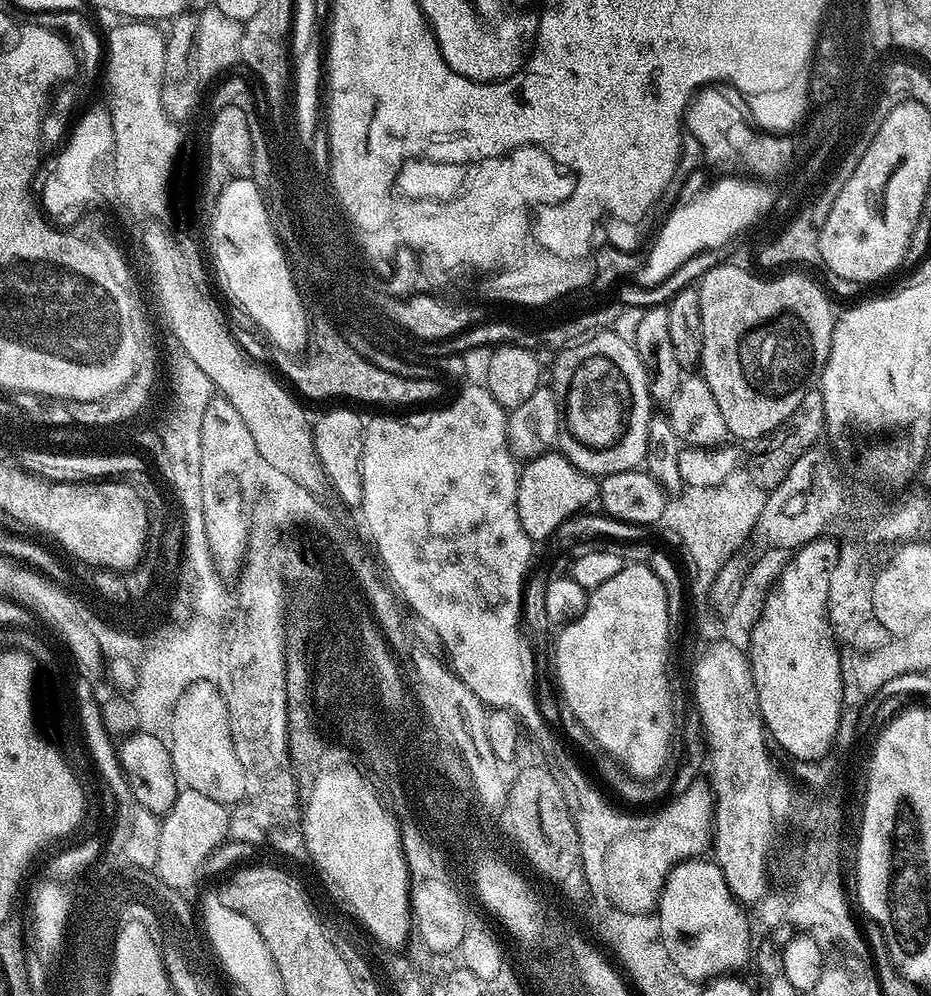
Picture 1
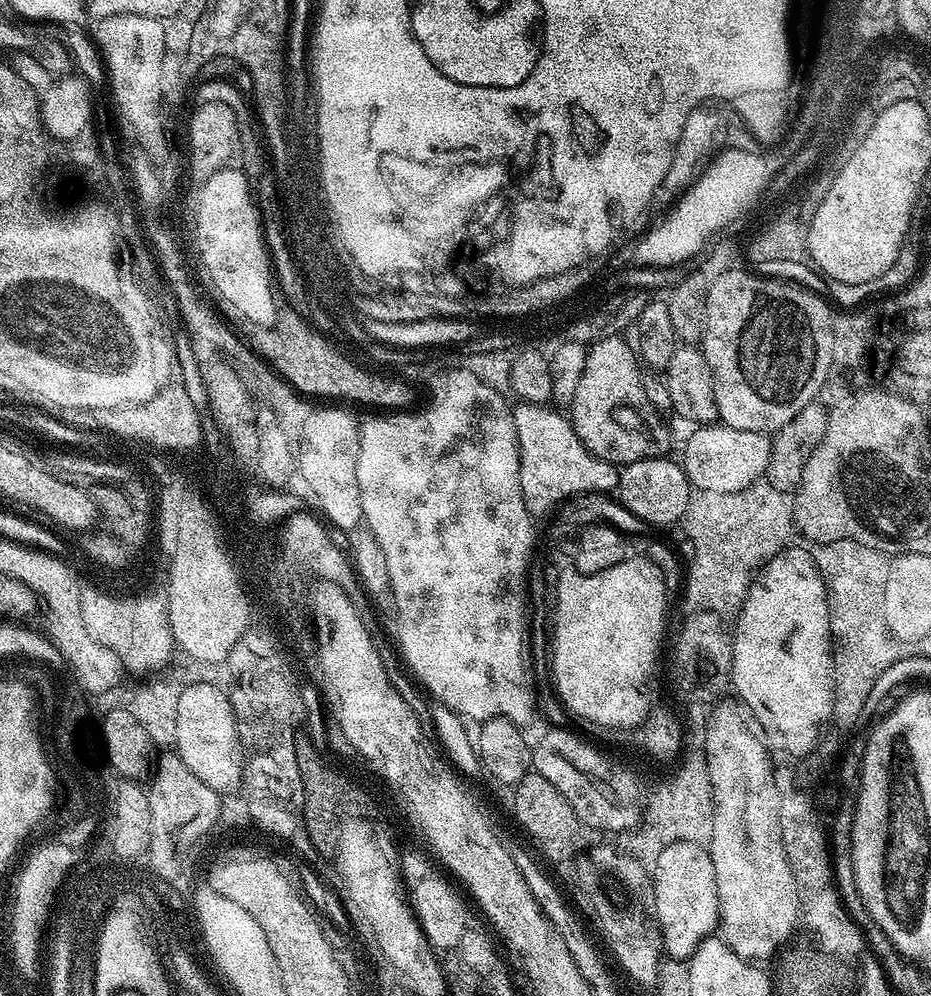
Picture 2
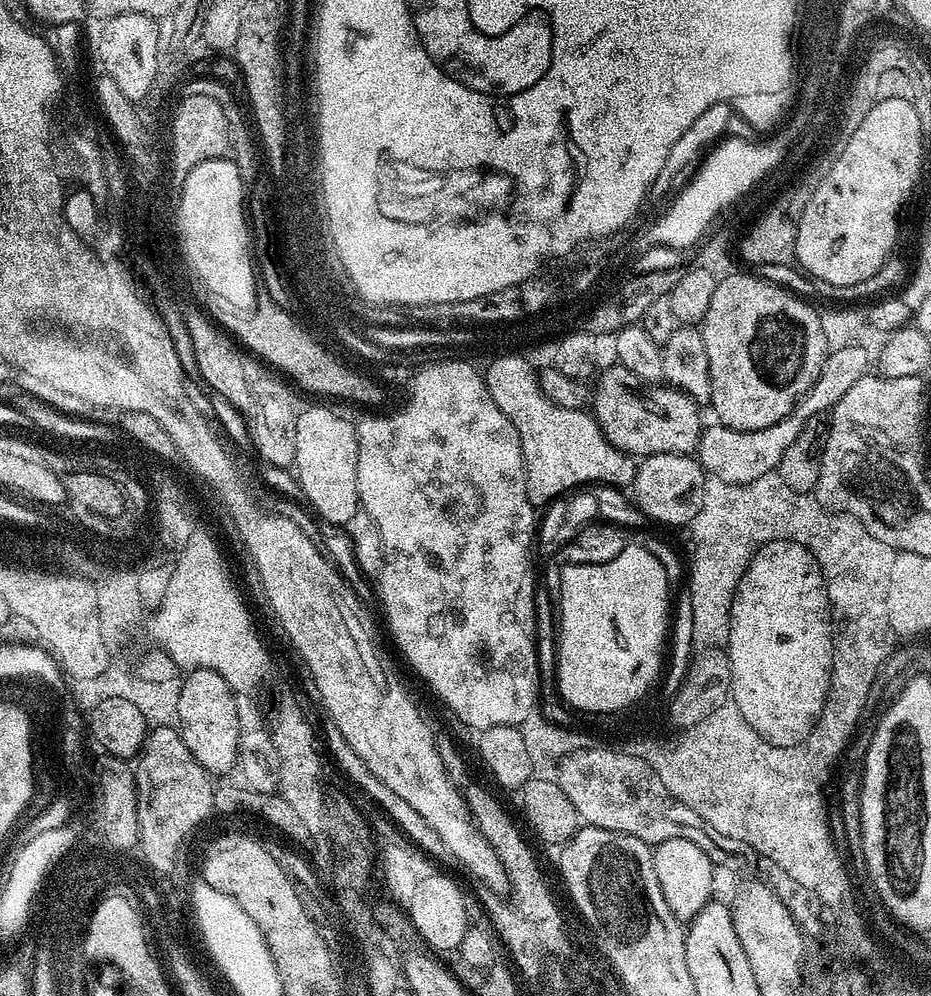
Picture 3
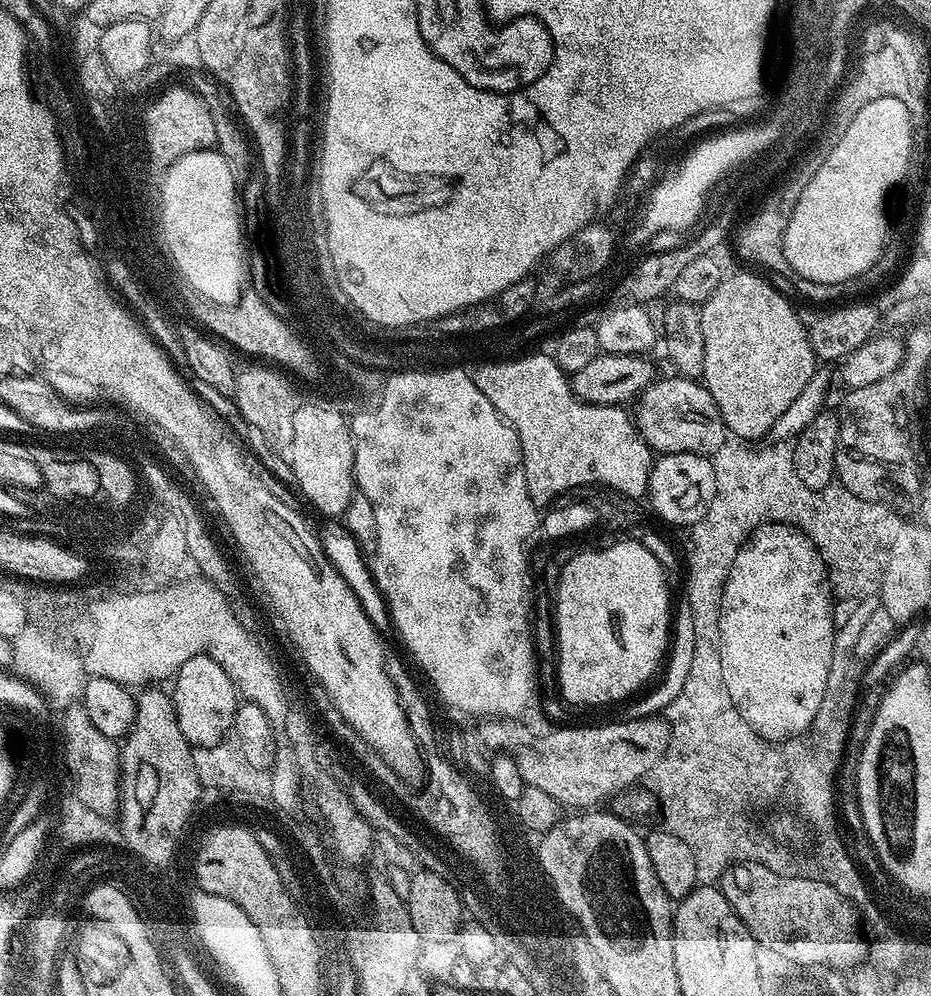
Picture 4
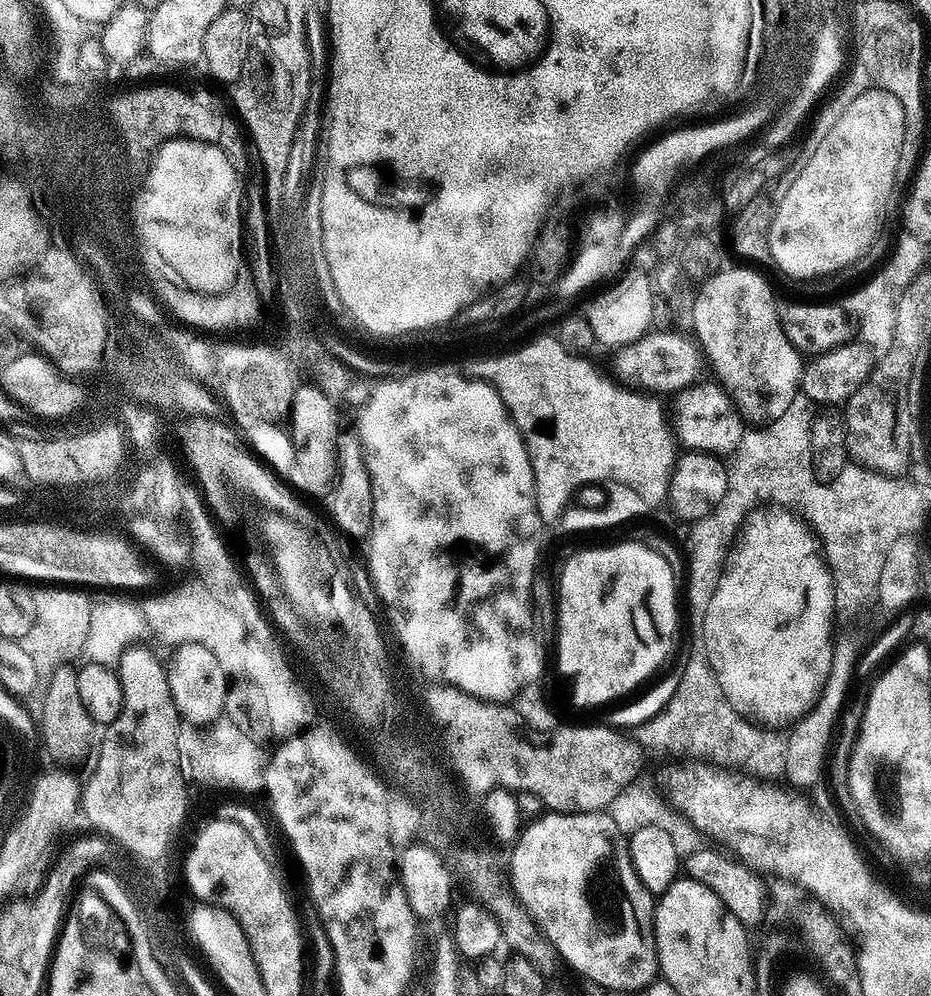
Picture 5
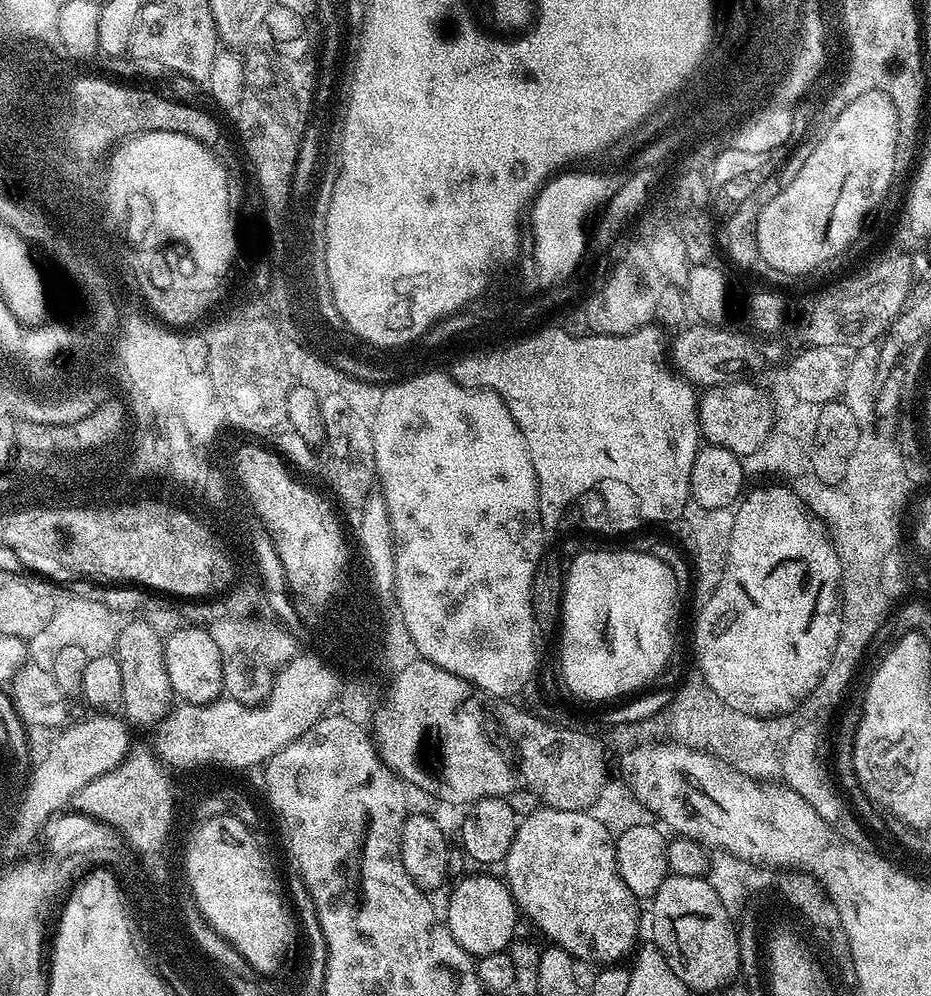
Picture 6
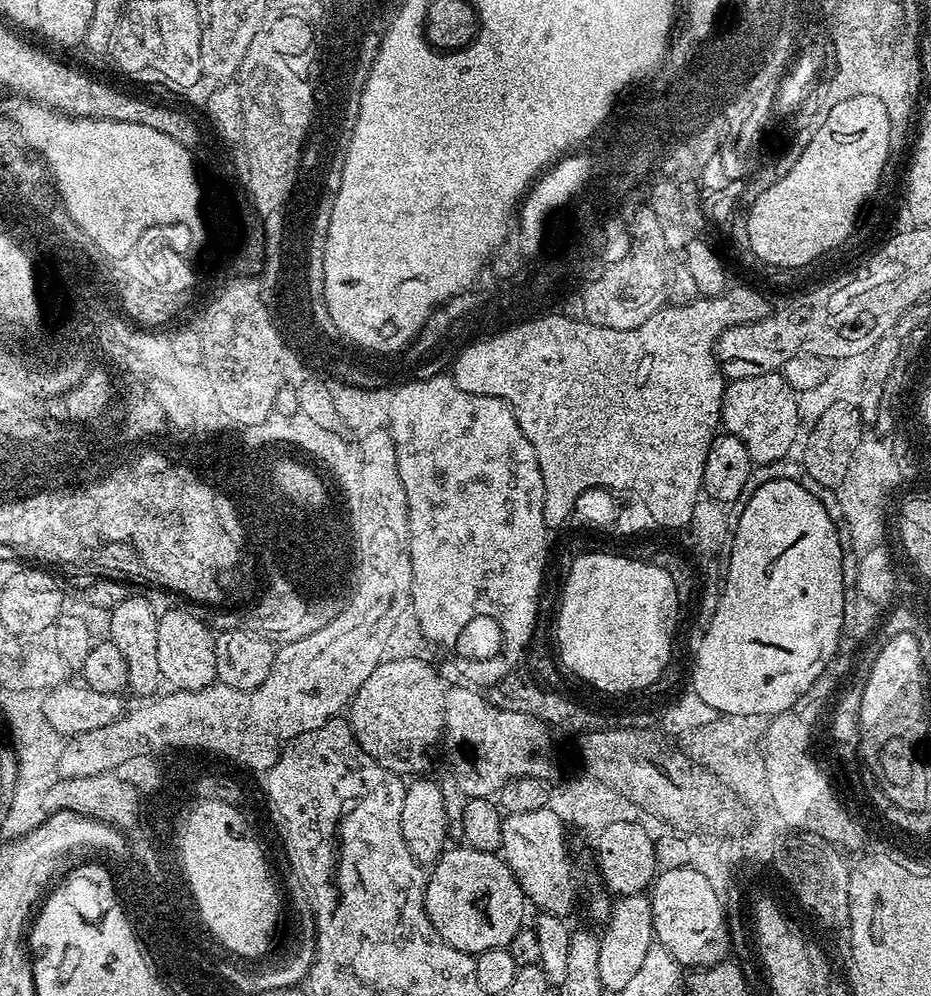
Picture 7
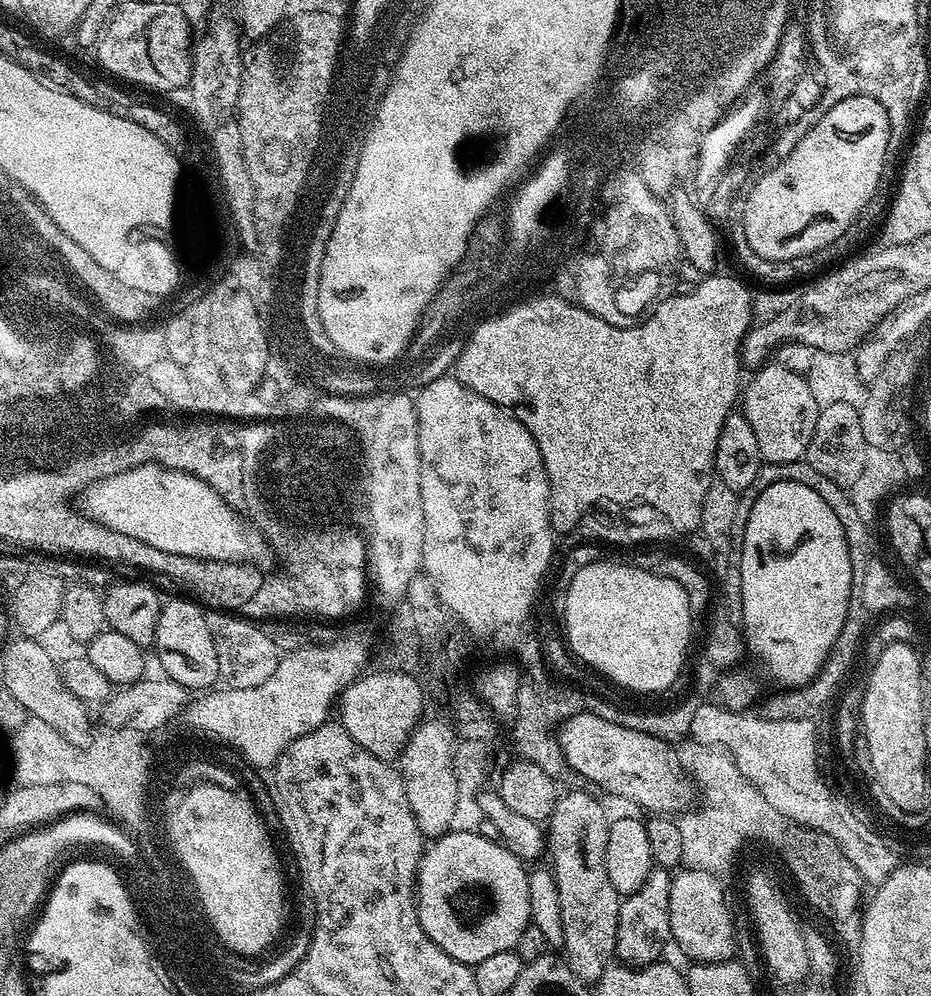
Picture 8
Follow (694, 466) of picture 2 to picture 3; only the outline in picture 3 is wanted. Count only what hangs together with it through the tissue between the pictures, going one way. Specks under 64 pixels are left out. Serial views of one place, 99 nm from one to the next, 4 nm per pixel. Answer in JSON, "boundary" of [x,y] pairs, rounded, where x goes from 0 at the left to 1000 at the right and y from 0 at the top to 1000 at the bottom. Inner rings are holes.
{"boundary":[[[922,347],[893,352],[885,361],[874,388],[851,410],[849,417],[842,418],[831,428],[821,429],[814,433],[788,433],[774,426],[766,426],[767,428],[762,431],[759,429],[753,433],[748,453],[749,462],[752,463],[759,477],[778,486],[801,487],[813,480],[821,479],[837,469],[845,448],[849,448],[849,445],[867,431],[869,422],[885,413],[888,415],[897,410],[904,397],[917,388],[919,380],[926,378],[927,374],[928,364]]]}

